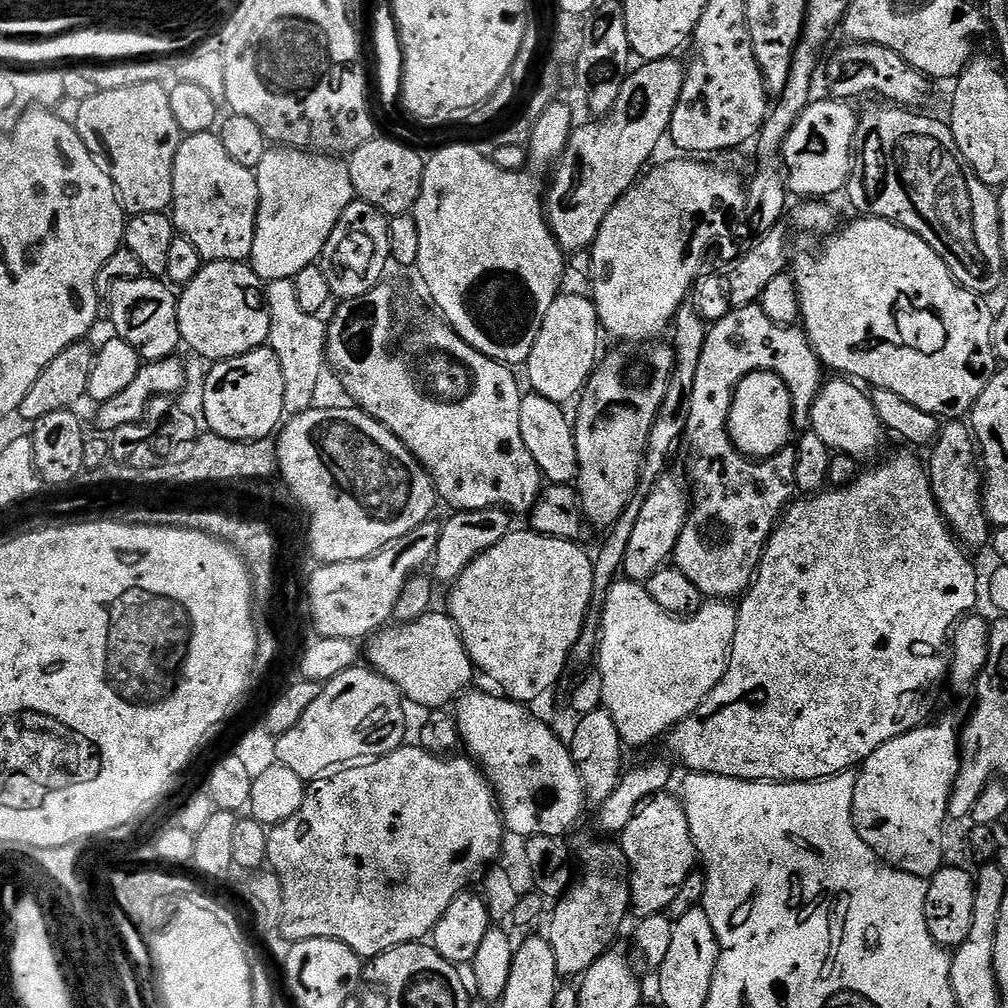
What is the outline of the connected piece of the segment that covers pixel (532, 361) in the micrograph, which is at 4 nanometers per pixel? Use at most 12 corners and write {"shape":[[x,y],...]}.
{"shape":[[550,302],[526,362],[527,387],[561,406],[597,366],[596,303]]}

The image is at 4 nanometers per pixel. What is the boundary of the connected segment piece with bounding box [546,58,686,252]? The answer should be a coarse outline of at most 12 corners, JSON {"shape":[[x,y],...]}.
{"shape":[[679,59],[641,63],[598,124],[573,127],[546,188],[566,252],[665,143]]}

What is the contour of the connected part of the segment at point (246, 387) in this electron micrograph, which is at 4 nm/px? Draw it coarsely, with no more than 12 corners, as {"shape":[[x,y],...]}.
{"shape":[[267,346],[215,361],[204,380],[211,435],[266,440],[286,416]]}

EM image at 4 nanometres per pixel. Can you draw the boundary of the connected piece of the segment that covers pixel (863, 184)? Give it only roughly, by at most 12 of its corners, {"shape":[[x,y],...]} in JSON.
{"shape":[[859,113],[846,197],[963,288],[1003,282],[1000,201],[945,121]]}

